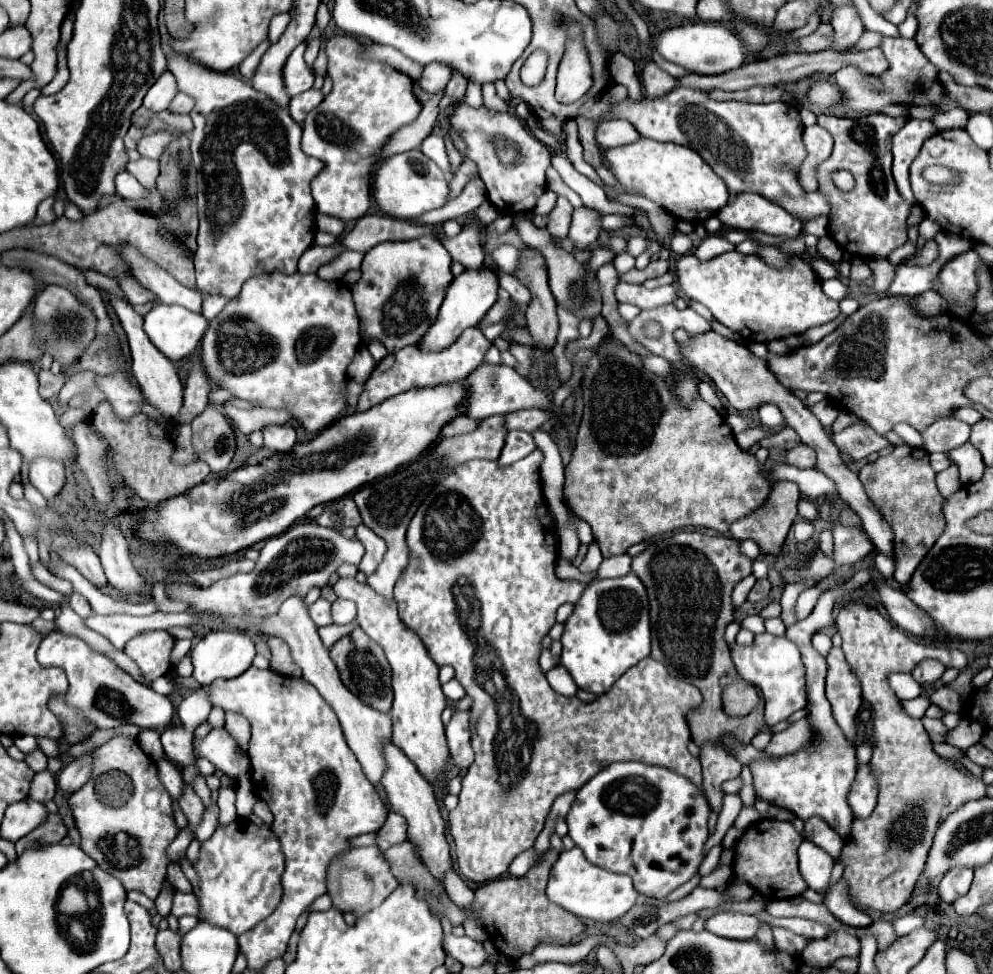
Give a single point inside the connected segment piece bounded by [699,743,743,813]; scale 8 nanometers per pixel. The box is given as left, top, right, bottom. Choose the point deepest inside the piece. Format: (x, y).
(718, 766)

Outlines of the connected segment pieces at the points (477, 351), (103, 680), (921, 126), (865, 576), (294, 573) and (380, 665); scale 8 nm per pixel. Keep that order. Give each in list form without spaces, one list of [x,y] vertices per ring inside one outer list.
[[[471,327],[471,329],[465,329],[465,333],[459,337],[457,343],[453,343],[449,349],[445,349],[441,353],[423,353],[417,349],[417,345],[409,345],[397,353],[391,353],[383,361],[377,363],[371,377],[367,379],[365,389],[359,395],[357,411],[365,411],[397,393],[405,393],[409,389],[449,385],[451,381],[465,379],[473,369],[477,369],[483,363],[483,357],[485,357],[485,351],[489,345],[491,345],[491,341],[485,339],[477,327]]]
[[[49,633],[39,649],[37,649],[37,661],[43,667],[59,667],[67,673],[69,679],[69,691],[67,701],[75,709],[81,709],[85,717],[91,717],[93,725],[97,729],[111,729],[125,723],[135,723],[141,729],[165,729],[171,725],[175,709],[169,701],[169,697],[155,693],[153,689],[139,685],[133,681],[129,673],[125,673],[121,667],[117,667],[111,659],[105,655],[93,651],[83,639],[69,637],[61,633]]]
[[[909,119],[905,127],[901,127],[899,133],[893,137],[893,179],[899,195],[905,197],[909,205],[915,203],[909,187],[909,165],[917,157],[923,141],[935,133],[937,127],[929,119]]]
[[[859,571],[855,573],[851,579],[847,579],[843,585],[825,591],[813,613],[803,619],[797,621],[793,627],[787,629],[787,637],[797,643],[799,651],[801,651],[801,659],[807,667],[807,711],[809,711],[809,719],[813,729],[817,731],[817,737],[813,741],[811,747],[801,749],[799,753],[787,755],[787,757],[779,757],[775,761],[753,761],[749,767],[753,771],[753,785],[755,785],[755,793],[757,797],[765,799],[767,803],[773,803],[777,807],[789,809],[793,811],[799,819],[809,819],[813,815],[823,817],[843,839],[849,837],[851,833],[851,823],[853,823],[853,813],[851,807],[847,803],[847,795],[849,789],[853,785],[855,773],[857,773],[857,763],[855,763],[855,747],[849,745],[841,733],[841,729],[837,727],[833,715],[831,715],[831,705],[825,697],[825,675],[827,675],[827,661],[823,655],[819,655],[815,651],[815,647],[811,645],[811,637],[819,631],[833,625],[833,605],[841,595],[851,593],[853,589],[865,585],[869,581],[869,571]]]
[[[299,523],[285,533],[265,541],[257,565],[251,573],[239,573],[229,579],[221,579],[207,589],[175,583],[167,587],[167,595],[173,601],[185,601],[189,609],[211,615],[255,615],[265,617],[277,613],[287,597],[305,597],[313,587],[325,587],[329,577],[341,563],[359,565],[363,557],[363,543],[353,537],[345,537],[339,529],[321,527],[317,523]]]
[[[355,629],[353,633],[349,633],[347,637],[339,639],[333,647],[331,647],[331,659],[339,669],[341,681],[343,685],[355,695],[359,697],[365,705],[381,711],[381,713],[389,713],[391,709],[391,701],[393,701],[393,689],[391,689],[391,667],[389,661],[383,653],[383,649],[369,637],[365,635],[363,629]]]

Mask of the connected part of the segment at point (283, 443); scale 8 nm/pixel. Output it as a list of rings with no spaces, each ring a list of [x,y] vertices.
[[[267,425],[263,429],[263,437],[271,451],[289,451],[297,443],[295,429],[291,425]]]

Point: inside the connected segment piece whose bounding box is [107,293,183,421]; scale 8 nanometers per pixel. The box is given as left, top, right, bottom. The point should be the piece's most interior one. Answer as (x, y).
(156, 376)

